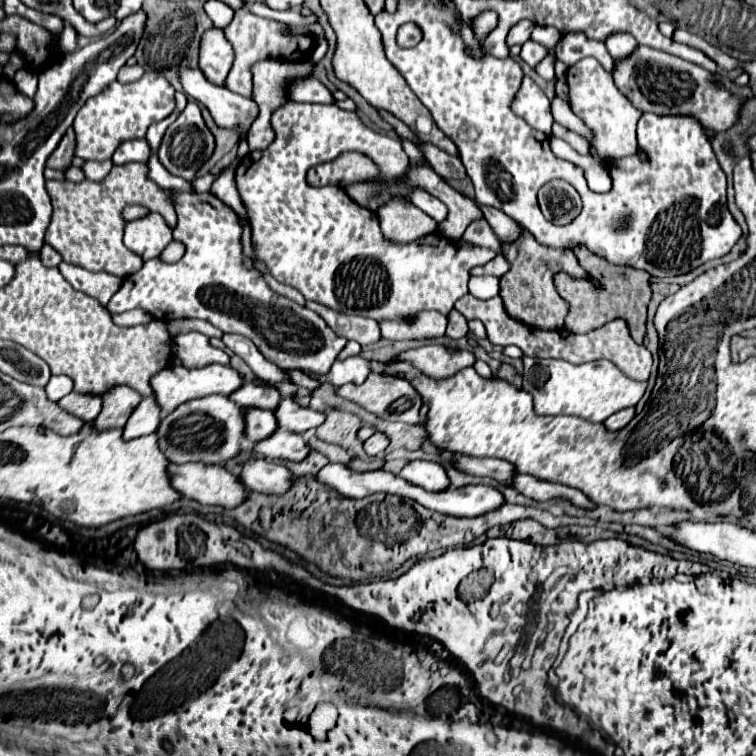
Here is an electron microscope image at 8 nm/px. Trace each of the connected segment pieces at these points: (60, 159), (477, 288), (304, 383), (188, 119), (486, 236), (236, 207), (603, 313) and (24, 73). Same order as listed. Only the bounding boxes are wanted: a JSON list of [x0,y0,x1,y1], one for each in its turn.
[[47,128,75,170],[469,276,499,300],[286,370,320,391],[157,102,215,182],[465,218,501,254],[211,170,247,220],[555,246,651,344],[13,68,37,98]]

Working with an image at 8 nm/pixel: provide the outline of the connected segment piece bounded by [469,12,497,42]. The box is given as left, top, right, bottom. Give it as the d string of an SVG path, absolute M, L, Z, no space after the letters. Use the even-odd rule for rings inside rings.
M483 12L483 14L481 14L477 20L473 20L469 26L473 28L475 36L483 42L485 34L487 34L491 28L497 26L497 14L495 14L495 12Z

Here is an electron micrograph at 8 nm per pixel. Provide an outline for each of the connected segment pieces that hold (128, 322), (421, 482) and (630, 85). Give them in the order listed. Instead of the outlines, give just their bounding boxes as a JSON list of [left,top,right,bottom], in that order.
[[111,310,153,326],[401,460,451,492],[613,46,741,132]]

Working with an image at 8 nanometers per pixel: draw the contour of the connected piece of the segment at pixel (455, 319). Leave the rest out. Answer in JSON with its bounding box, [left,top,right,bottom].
[447,310,469,338]

